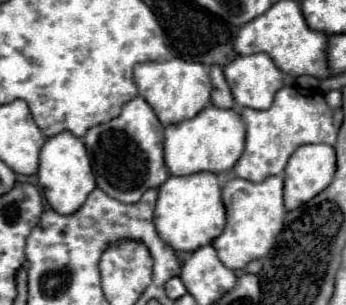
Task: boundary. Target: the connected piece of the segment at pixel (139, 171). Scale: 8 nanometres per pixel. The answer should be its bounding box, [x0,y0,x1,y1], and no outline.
[82,96,170,202]

